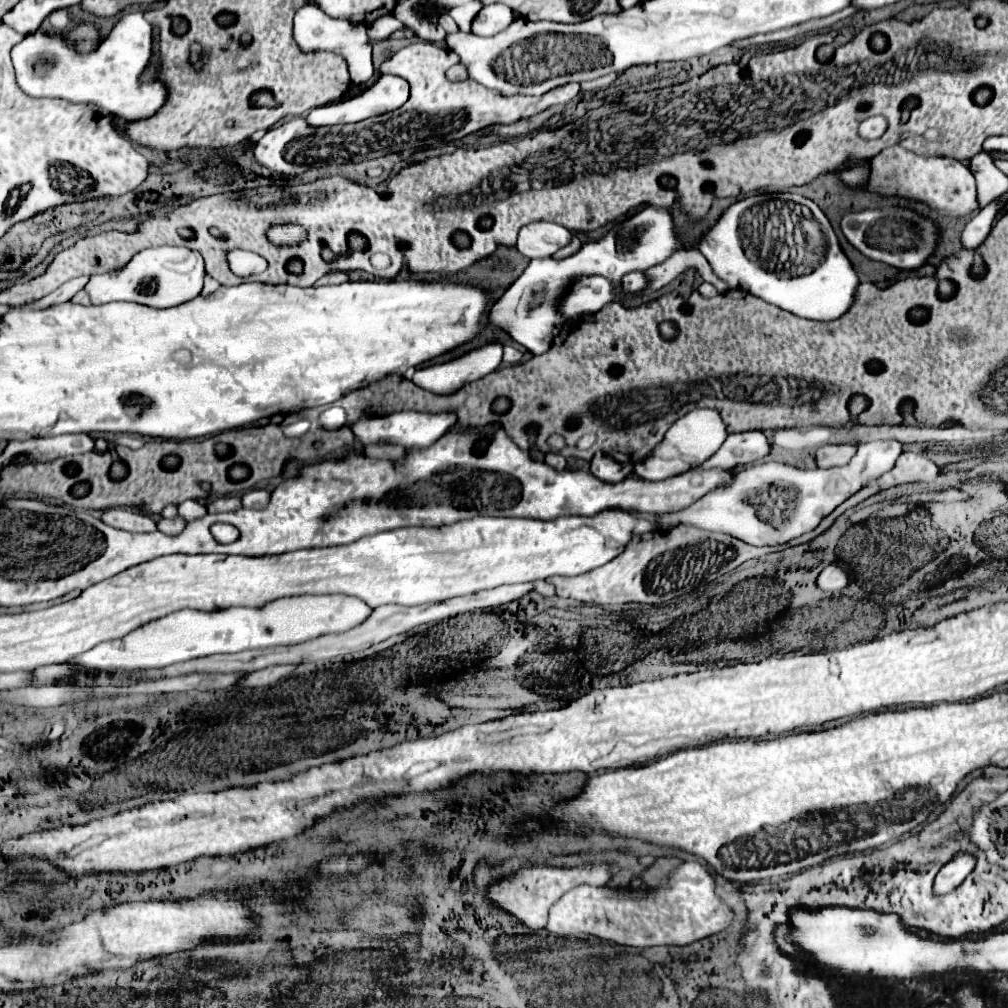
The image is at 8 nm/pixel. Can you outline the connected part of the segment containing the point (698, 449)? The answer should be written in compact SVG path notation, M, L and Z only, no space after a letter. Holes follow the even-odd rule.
M691 410L689 414L679 418L673 424L673 428L669 428L663 442L655 450L655 456L659 456L659 458L645 458L643 462L637 462L635 474L643 480L665 480L669 476L677 476L681 472L697 468L705 460L709 460L709 456L713 456L717 452L717 448L721 448L721 444L725 442L725 436L727 436L727 426L715 410ZM667 448L675 450L675 452L665 454Z

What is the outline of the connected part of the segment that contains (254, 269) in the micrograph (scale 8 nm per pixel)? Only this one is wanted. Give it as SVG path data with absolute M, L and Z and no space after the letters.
M233 250L227 254L229 267L237 276L257 276L267 270L267 260L255 252Z

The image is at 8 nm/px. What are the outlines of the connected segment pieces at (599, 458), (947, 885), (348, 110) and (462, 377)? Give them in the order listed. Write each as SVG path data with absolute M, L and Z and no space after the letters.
M597 452L591 460L591 472L605 482L621 482L633 472L633 466L631 464L619 464L611 456Z
M957 852L951 862L947 862L934 881L934 892L937 895L949 893L959 886L975 868L975 856L971 852Z
M382 75L373 86L369 86L367 90L363 90L357 96L351 98L343 98L339 102L333 104L325 104L319 108L313 108L307 116L311 126L333 126L333 124L349 124L349 122L359 122L377 114L385 114L391 110L397 110L399 106L403 106L409 98L409 84L406 80L395 75Z
M489 344L481 346L477 350L471 350L469 354L455 358L447 364L439 366L427 366L415 372L413 382L439 396L447 396L453 392L459 392L463 384L477 382L483 376L497 370L501 364L501 346Z

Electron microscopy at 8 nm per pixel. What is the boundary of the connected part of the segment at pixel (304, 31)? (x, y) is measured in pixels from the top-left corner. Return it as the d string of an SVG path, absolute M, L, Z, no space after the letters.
M315 4L303 6L295 14L295 24L293 24L293 36L295 42L305 50L305 52L317 52L317 50L331 50L331 52L341 52L349 64L351 80L355 84L363 84L373 76L373 62L371 62L371 46L369 46L369 36L367 28L363 24L353 24L349 20L337 20L331 16L325 16Z

